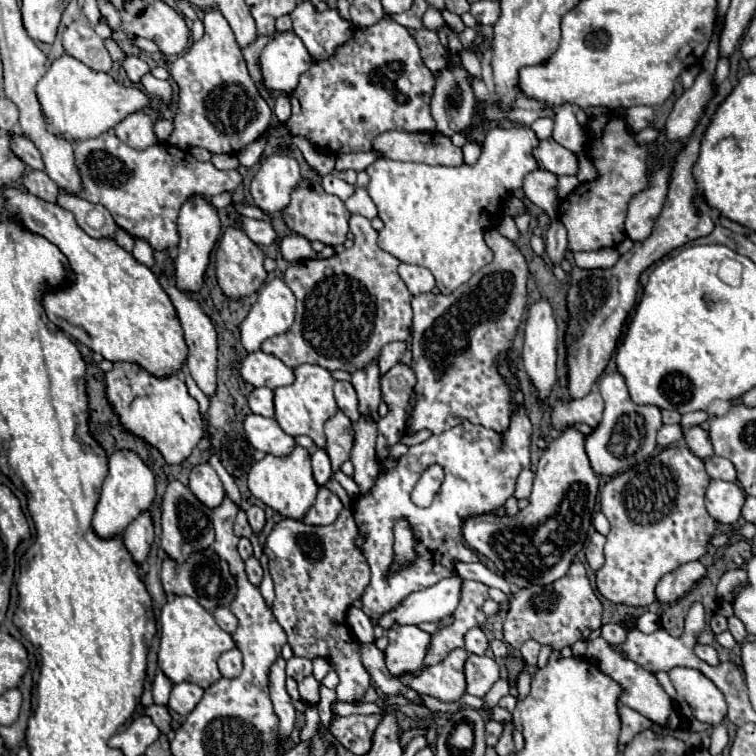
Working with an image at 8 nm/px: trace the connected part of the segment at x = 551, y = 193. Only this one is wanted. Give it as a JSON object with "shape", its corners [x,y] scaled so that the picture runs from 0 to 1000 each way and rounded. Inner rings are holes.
{"shape":[[[710,224],[694,234],[692,253],[702,269],[708,269],[713,276],[724,279],[729,290],[737,287],[734,269],[737,269],[737,231],[726,229],[721,224]]]}

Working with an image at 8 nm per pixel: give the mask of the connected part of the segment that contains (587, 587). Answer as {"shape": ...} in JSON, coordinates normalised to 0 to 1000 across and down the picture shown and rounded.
{"shape":[[[758,742],[750,761],[734,771],[689,779],[676,790],[676,808],[665,824],[665,840],[681,858],[687,858],[694,848],[708,845],[713,853],[726,853],[731,861],[739,861],[745,856],[755,856],[766,845],[776,845],[782,835],[790,835],[795,829],[795,811],[798,800],[776,766],[774,747],[769,742]]]}

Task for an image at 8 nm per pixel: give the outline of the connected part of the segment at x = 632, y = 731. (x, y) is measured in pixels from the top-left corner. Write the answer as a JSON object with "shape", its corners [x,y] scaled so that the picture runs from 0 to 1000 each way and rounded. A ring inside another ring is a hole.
{"shape":[[[819,933],[819,948],[821,948],[819,983],[832,983],[845,967],[864,962],[864,956],[856,948],[851,948],[848,943],[843,943],[840,938],[835,938],[829,933]]]}

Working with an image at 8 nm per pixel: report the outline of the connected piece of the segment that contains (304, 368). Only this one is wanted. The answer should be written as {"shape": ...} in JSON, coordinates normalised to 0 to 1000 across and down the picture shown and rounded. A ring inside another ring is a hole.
{"shape":[[[396,483],[390,491],[390,507],[380,512],[364,515],[364,554],[377,573],[385,578],[409,575],[419,591],[430,591],[430,573],[427,560],[448,544],[440,528],[440,507],[443,501],[438,493],[422,483]]]}

